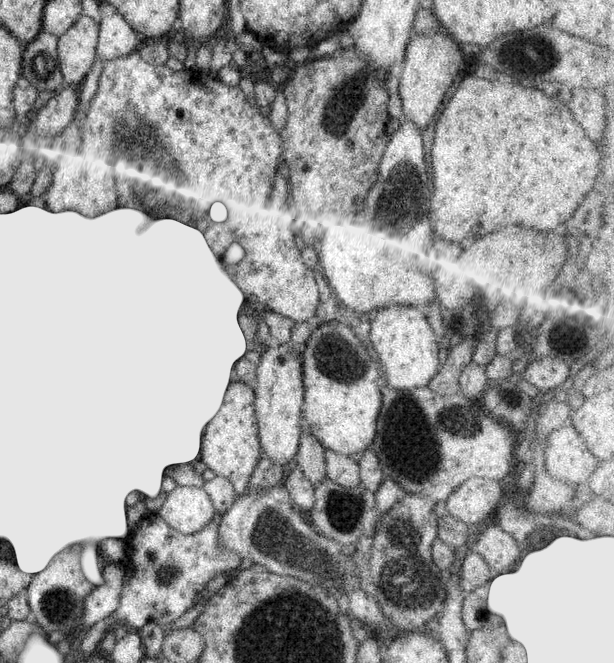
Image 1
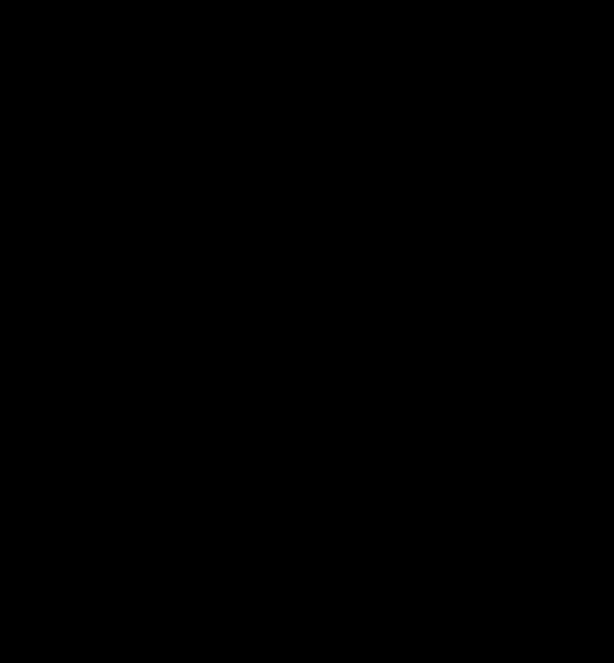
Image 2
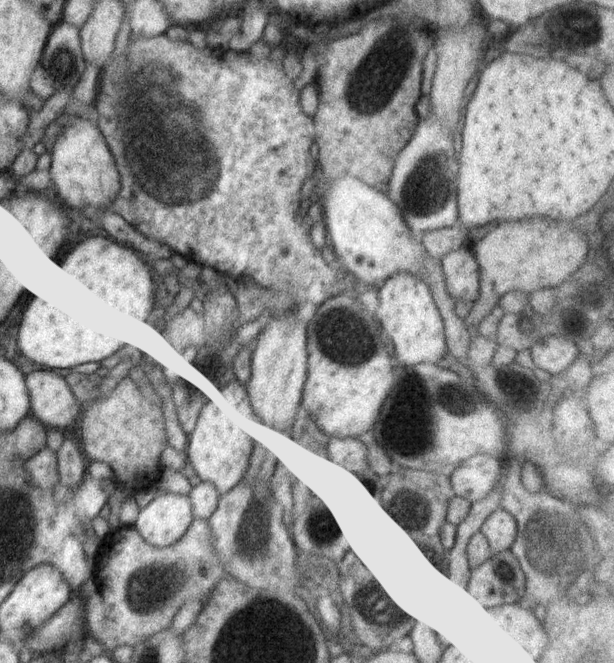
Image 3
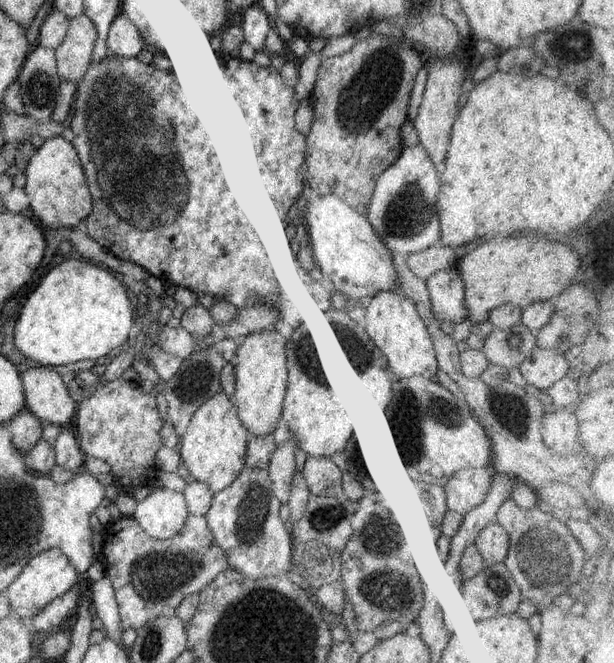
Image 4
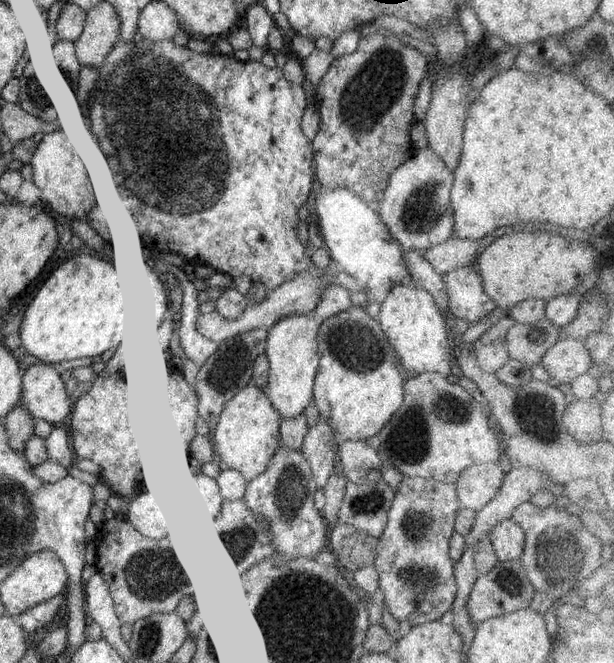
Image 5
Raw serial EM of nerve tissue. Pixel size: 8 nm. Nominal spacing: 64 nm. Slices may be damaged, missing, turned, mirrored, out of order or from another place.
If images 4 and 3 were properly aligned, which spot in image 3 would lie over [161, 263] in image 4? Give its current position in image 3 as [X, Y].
[189, 240]

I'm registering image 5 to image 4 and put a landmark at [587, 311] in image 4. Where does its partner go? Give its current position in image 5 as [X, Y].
[608, 305]

